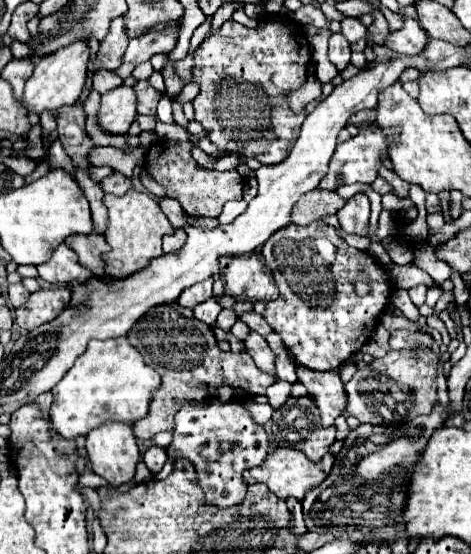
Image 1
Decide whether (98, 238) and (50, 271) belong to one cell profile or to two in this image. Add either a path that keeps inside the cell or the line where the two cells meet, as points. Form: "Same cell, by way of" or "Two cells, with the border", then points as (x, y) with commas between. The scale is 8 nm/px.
Two cells, with the border (65, 242), (69, 245), (69, 248), (72, 248), (76, 252), (80, 265), (83, 265), (86, 269), (92, 271), (93, 274)

